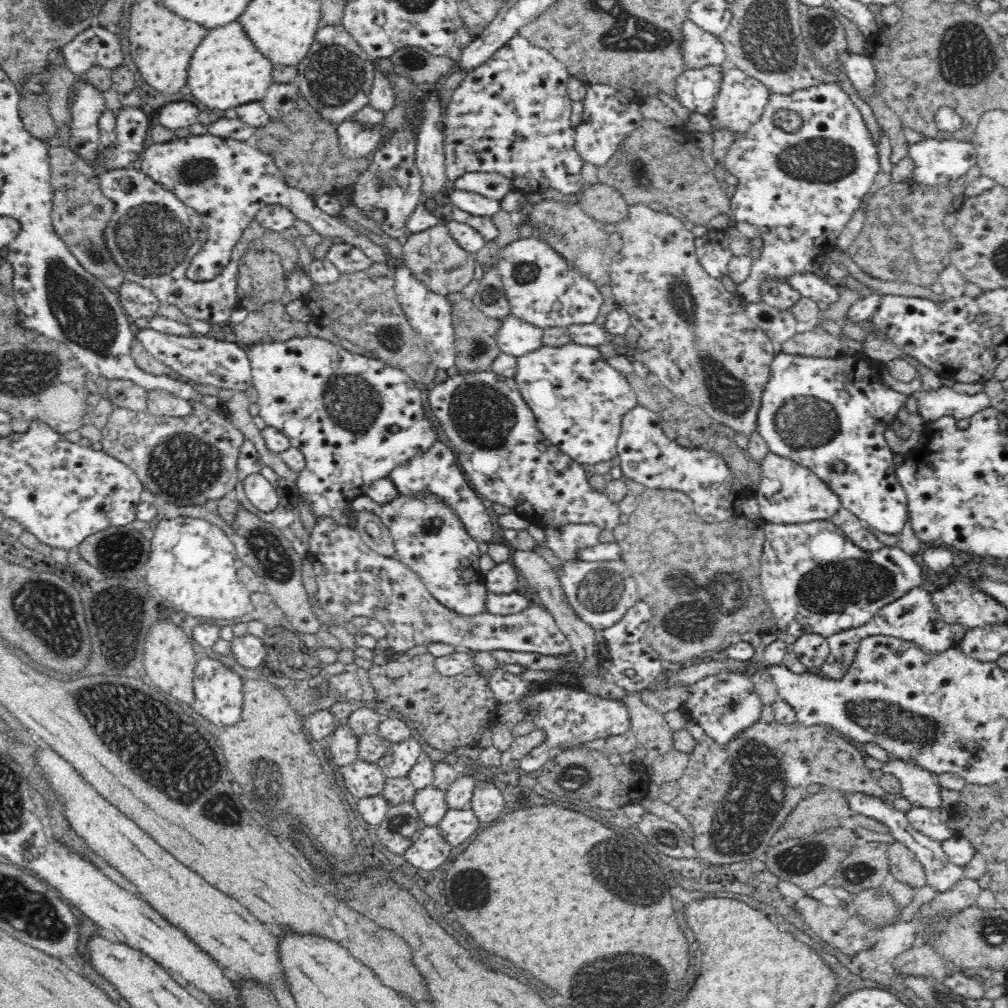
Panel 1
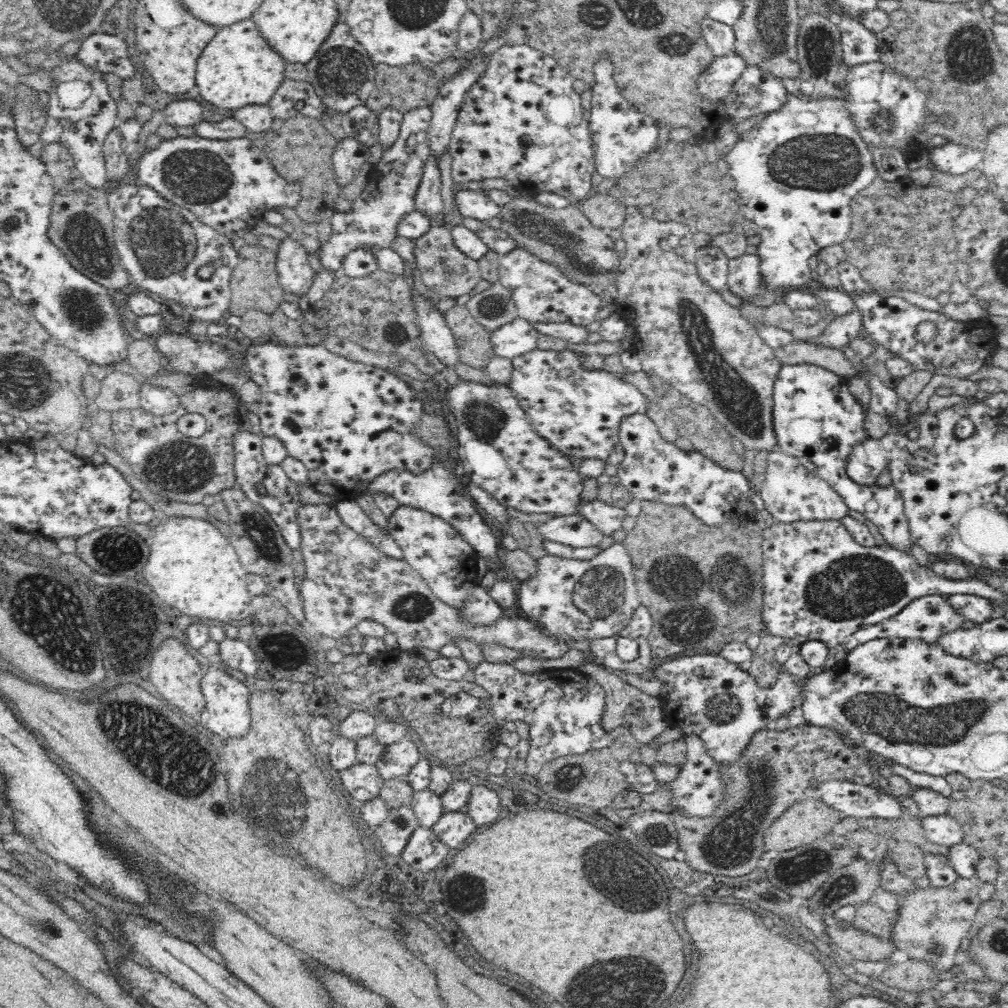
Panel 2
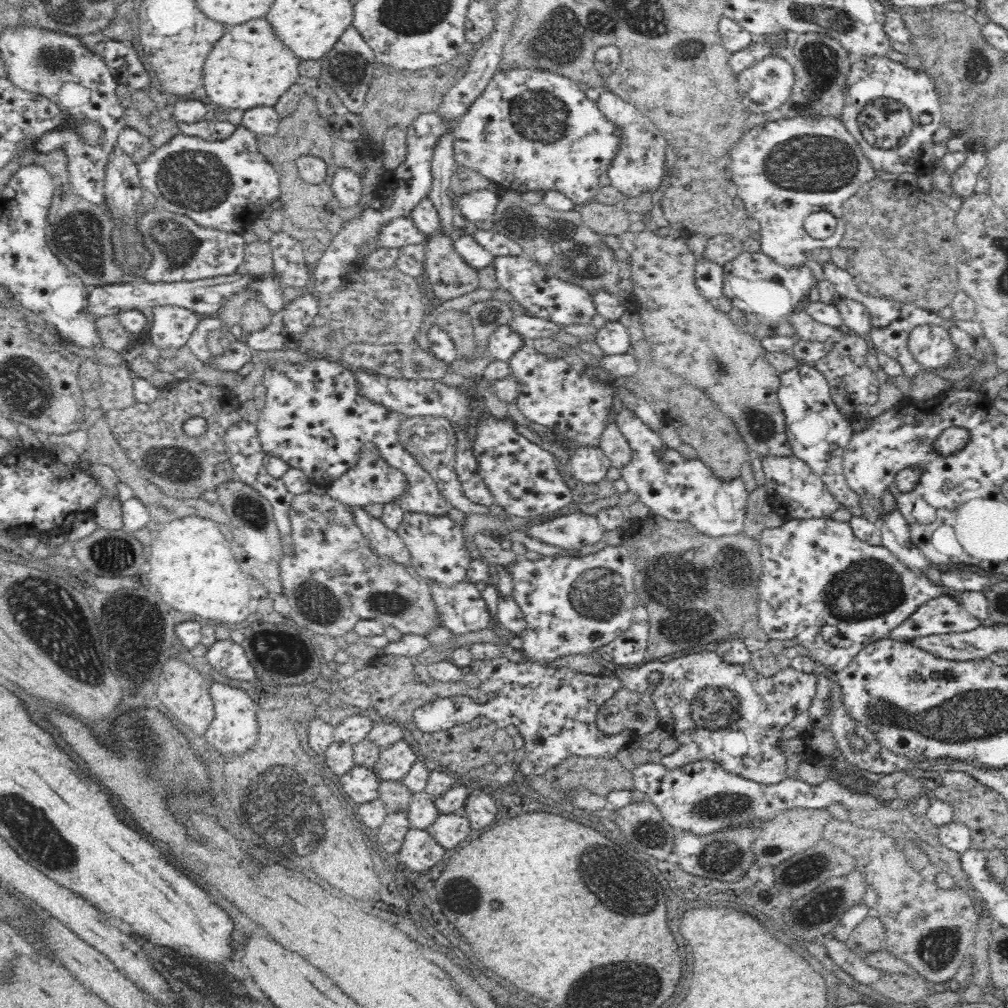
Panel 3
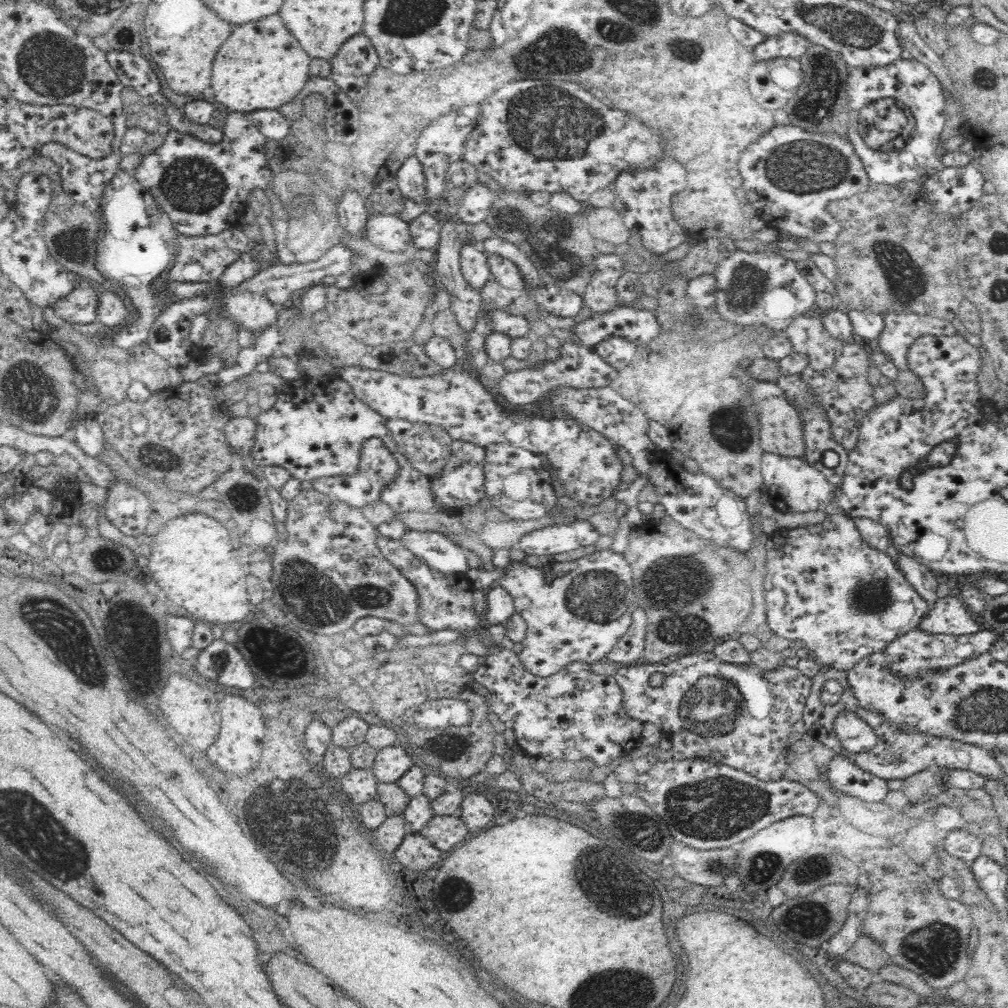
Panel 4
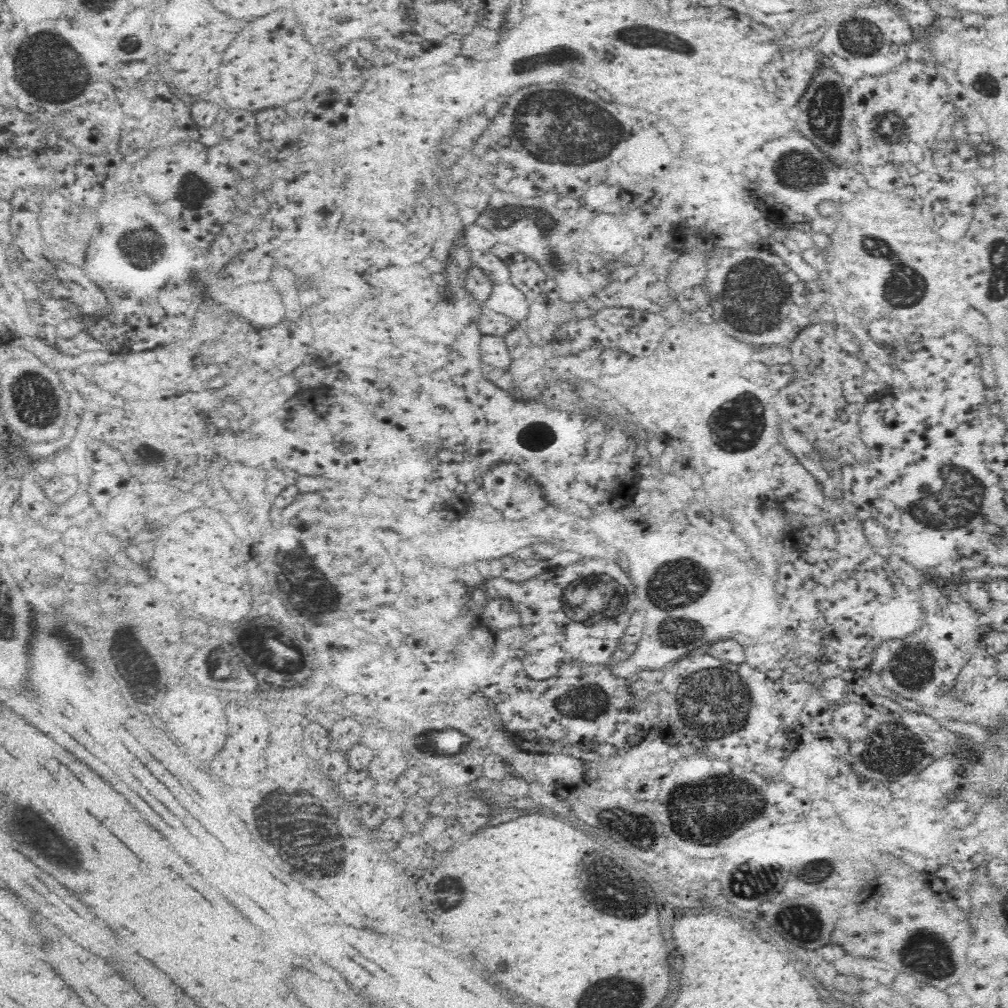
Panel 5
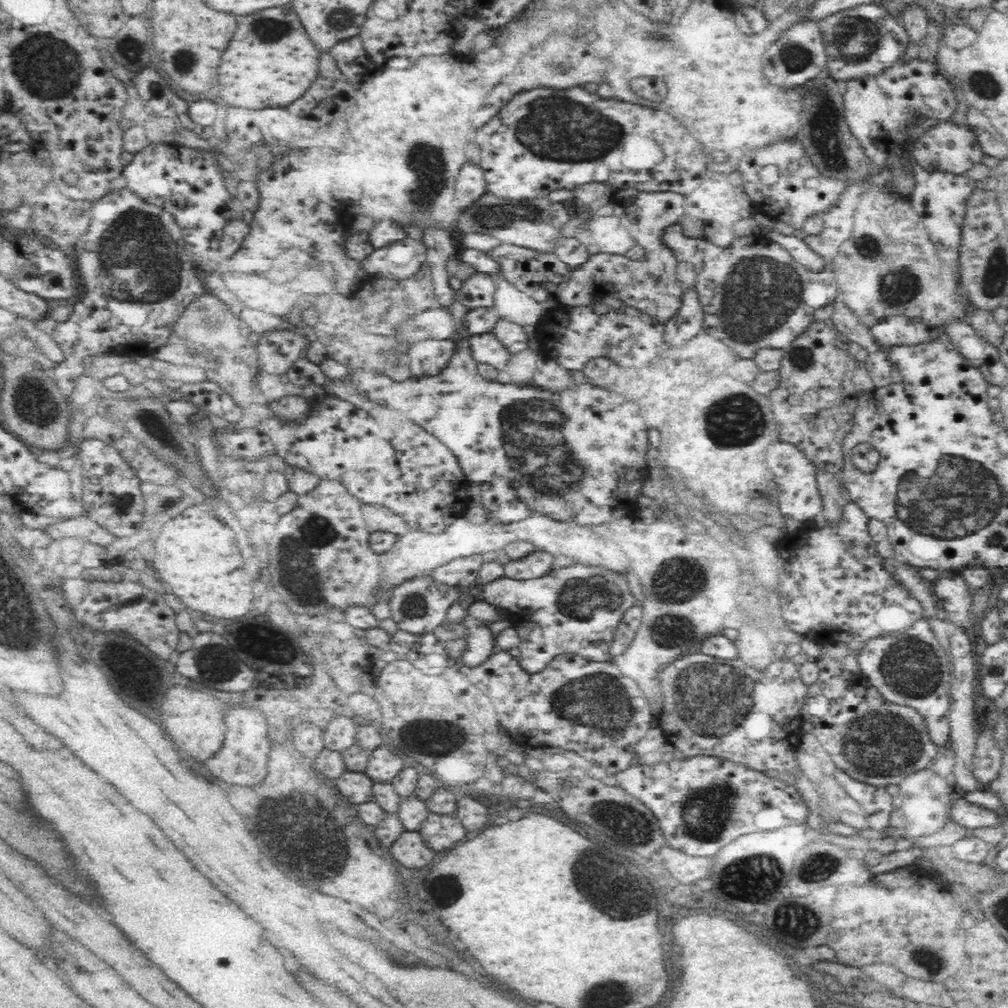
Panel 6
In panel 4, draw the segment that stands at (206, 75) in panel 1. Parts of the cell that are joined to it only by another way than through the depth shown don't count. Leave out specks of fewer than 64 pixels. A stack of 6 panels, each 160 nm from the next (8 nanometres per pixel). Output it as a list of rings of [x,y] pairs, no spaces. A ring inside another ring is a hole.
[[[278,14],[260,18],[258,22],[236,26],[232,36],[220,46],[214,68],[212,88],[214,98],[234,112],[280,108],[290,102],[310,79],[311,56],[294,42],[290,30]]]

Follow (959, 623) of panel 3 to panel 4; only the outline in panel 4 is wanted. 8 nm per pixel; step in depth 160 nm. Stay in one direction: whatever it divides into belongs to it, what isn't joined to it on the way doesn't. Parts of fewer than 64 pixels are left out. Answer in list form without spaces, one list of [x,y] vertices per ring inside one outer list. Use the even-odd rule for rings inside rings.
[[[955,593],[939,598],[919,624],[920,630],[954,636],[971,635],[982,629],[974,622],[974,614]]]

